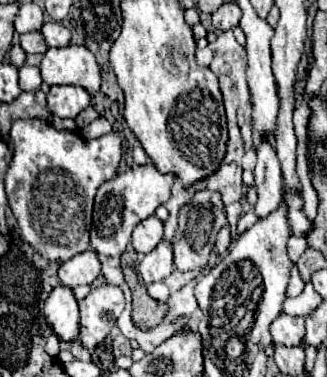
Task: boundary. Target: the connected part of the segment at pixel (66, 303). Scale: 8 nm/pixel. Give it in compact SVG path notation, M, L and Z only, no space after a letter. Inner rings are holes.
M58 284L44 306L44 316L60 340L74 340L78 336L78 302L72 288Z

